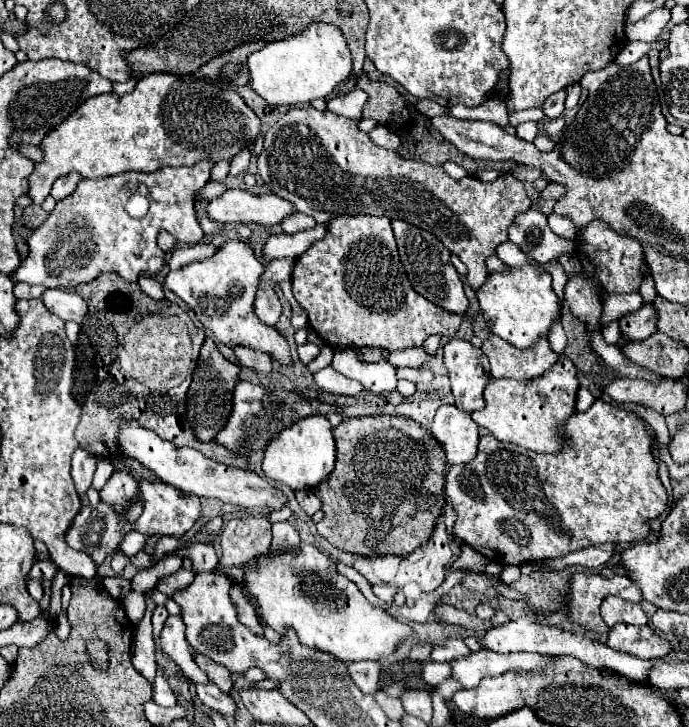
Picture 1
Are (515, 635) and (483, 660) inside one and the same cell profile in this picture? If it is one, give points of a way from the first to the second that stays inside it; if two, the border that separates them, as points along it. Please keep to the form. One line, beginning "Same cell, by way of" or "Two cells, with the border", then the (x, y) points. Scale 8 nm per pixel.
Two cells, with the border (481, 650), (495, 651), (495, 654), (518, 654), (521, 652), (528, 652), (539, 653), (542, 655), (549, 655), (554, 657)

